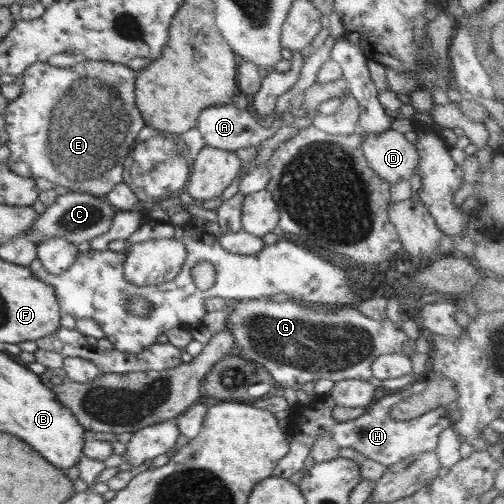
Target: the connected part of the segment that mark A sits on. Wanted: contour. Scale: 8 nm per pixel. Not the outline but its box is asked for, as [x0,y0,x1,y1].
[197,104,274,151]

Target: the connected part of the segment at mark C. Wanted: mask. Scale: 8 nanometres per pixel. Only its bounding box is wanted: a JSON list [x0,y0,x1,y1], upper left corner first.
[22,192,116,246]

